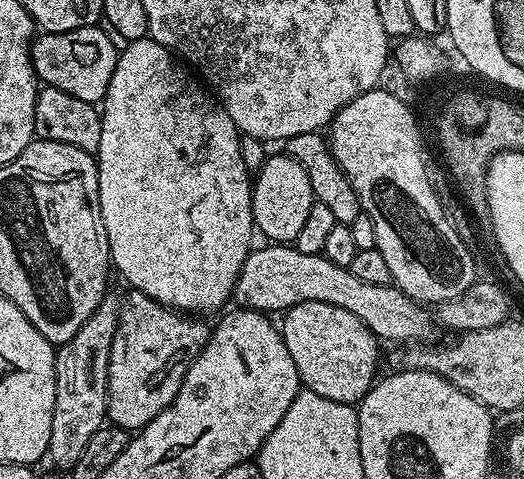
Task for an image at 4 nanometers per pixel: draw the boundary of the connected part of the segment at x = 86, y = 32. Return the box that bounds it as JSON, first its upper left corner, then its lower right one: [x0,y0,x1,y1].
[31,26,118,105]

